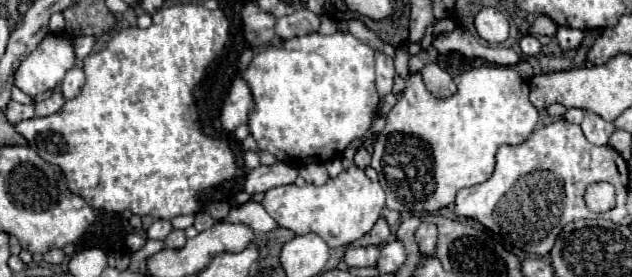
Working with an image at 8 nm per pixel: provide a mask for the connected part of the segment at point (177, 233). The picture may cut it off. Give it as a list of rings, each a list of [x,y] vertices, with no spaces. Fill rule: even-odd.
[[[173,229],[169,235],[167,235],[167,239],[165,239],[165,247],[167,249],[179,249],[179,247],[183,247],[185,245],[185,231],[181,231],[181,229]]]

